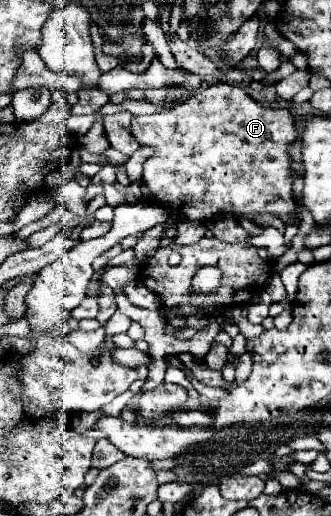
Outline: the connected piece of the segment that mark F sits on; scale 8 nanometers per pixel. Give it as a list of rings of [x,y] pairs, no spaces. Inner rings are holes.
[[[216,83],[212,87],[196,91],[186,103],[166,109],[154,115],[142,115],[132,119],[132,135],[140,145],[150,145],[154,155],[144,163],[142,181],[152,191],[154,203],[166,207],[170,213],[192,219],[208,221],[218,213],[272,213],[284,223],[296,219],[296,199],[292,197],[292,157],[290,145],[298,141],[298,115],[290,109],[268,109],[248,97],[244,89]]]

